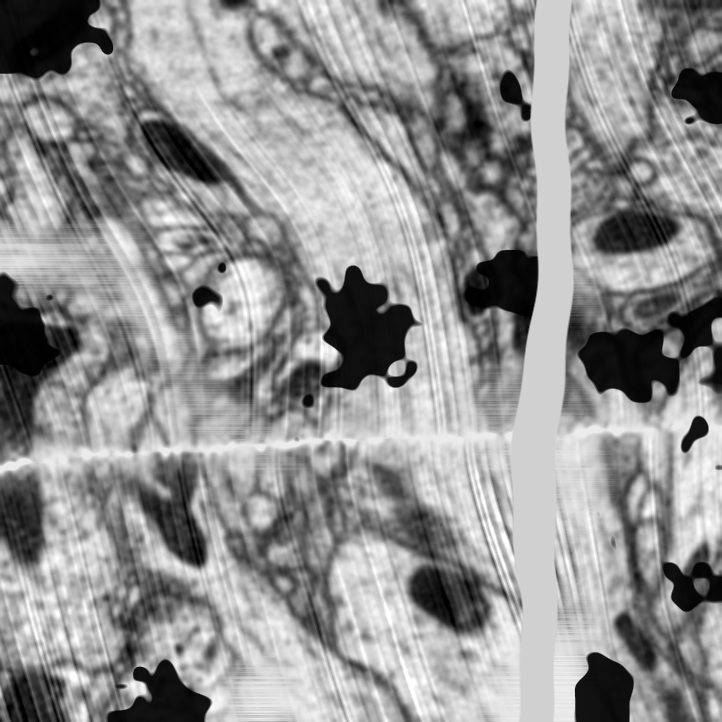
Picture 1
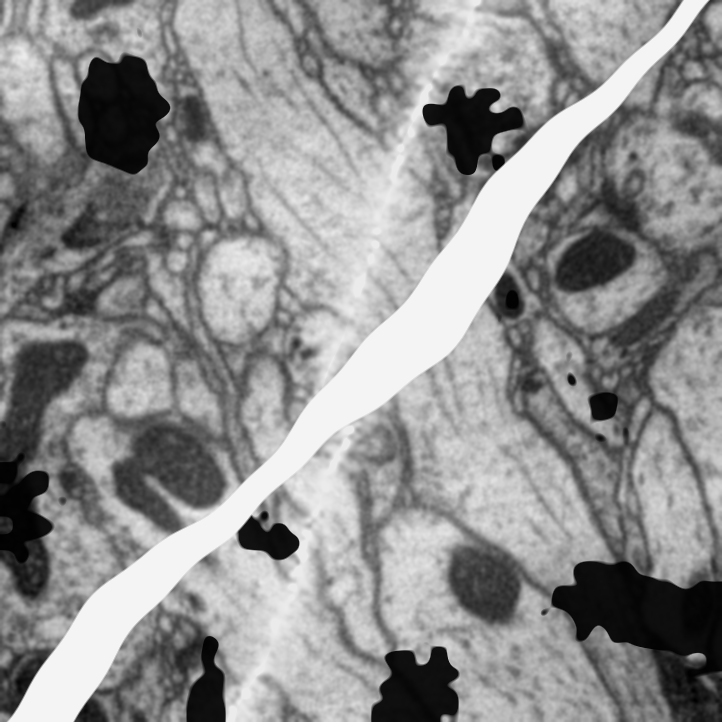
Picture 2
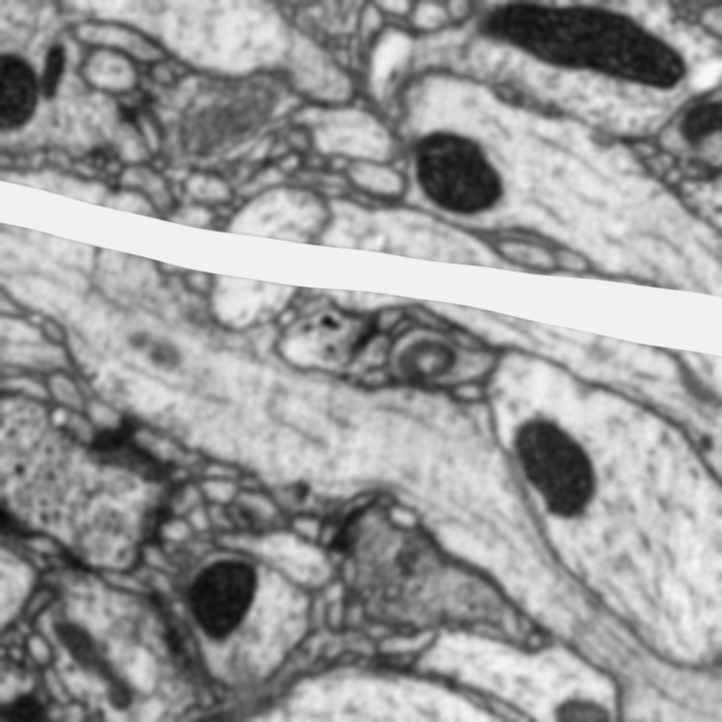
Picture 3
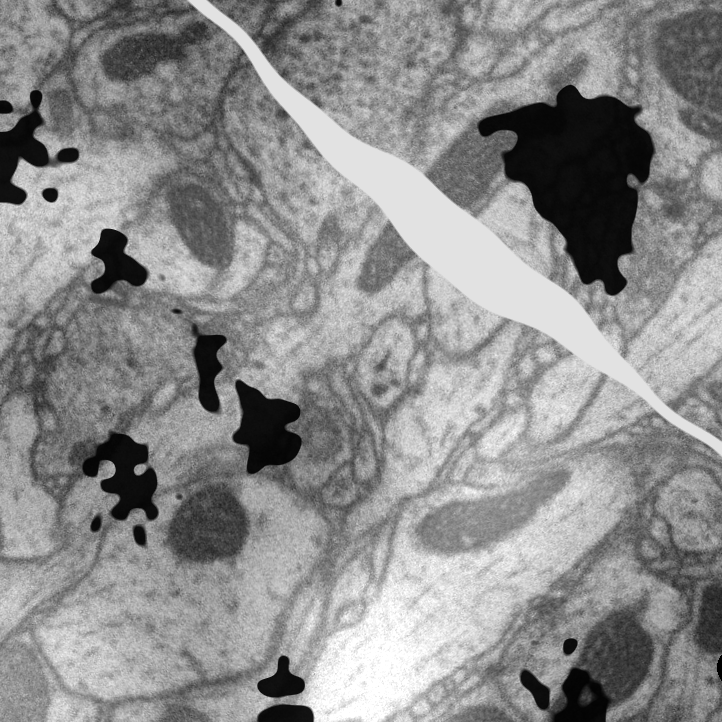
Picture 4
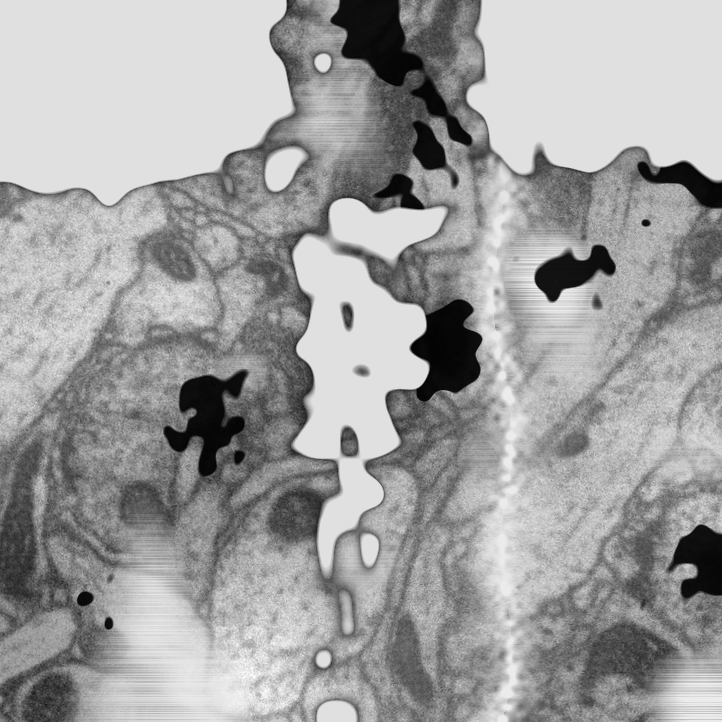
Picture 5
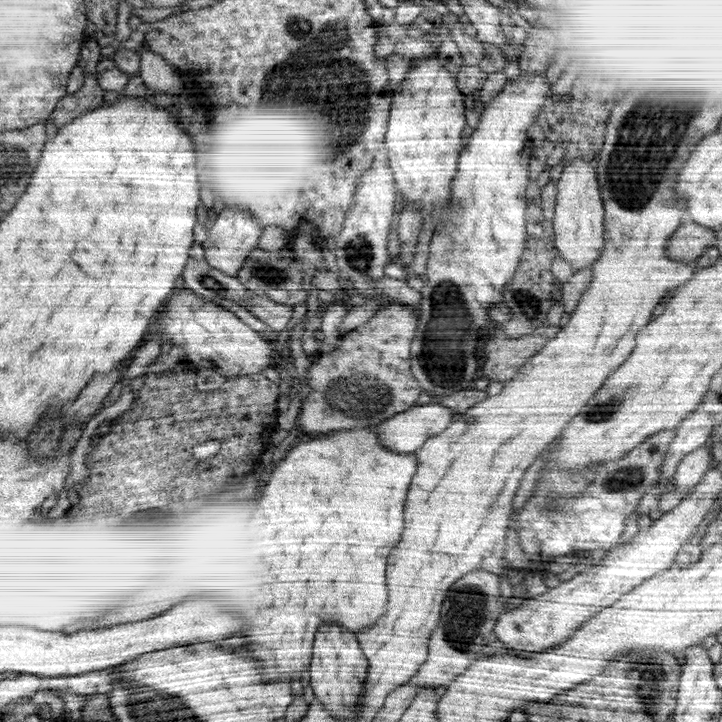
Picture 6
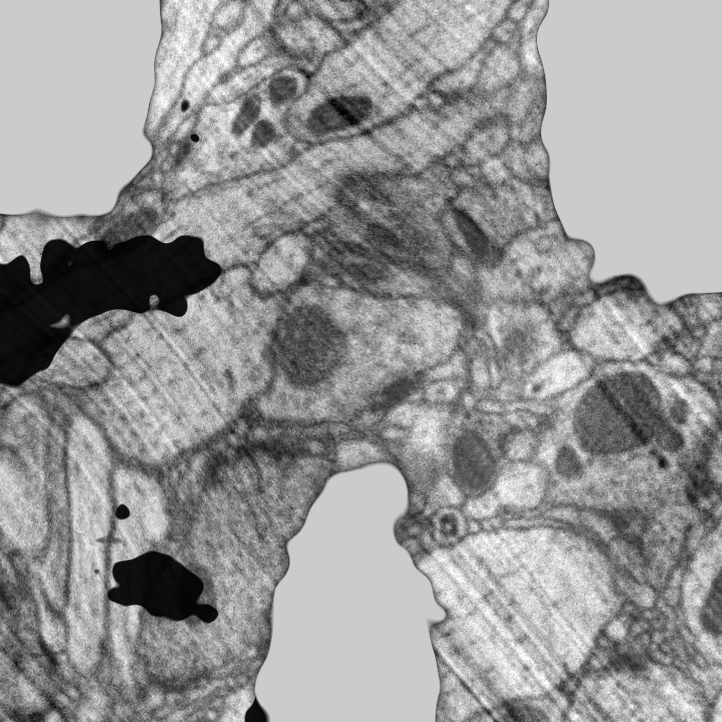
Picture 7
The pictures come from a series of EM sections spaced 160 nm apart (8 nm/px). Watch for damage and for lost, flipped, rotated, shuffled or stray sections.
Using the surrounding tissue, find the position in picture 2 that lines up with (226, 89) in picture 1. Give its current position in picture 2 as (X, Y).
(244, 61)

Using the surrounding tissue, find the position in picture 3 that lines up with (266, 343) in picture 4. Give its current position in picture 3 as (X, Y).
(329, 470)

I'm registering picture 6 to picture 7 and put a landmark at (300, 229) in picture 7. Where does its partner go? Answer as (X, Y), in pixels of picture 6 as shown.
(471, 414)

